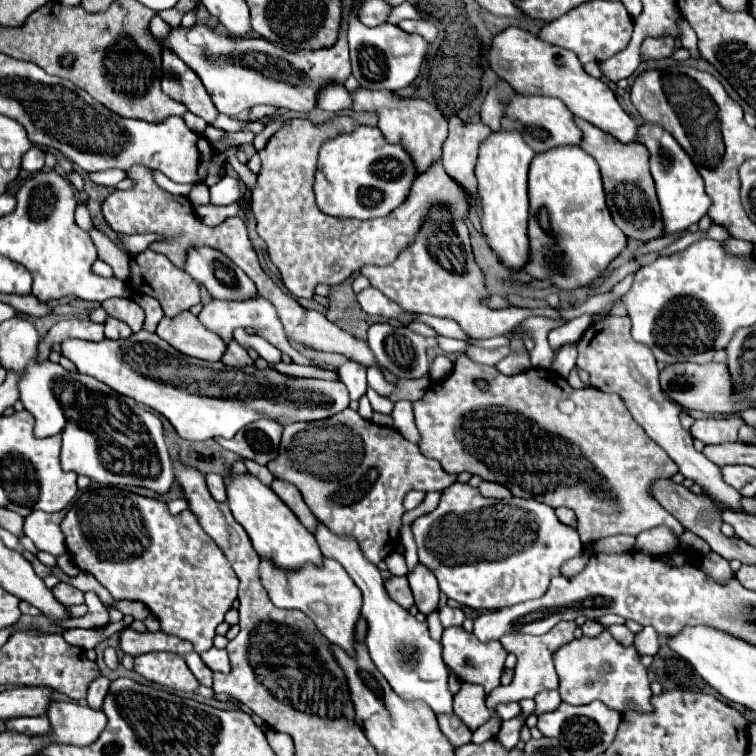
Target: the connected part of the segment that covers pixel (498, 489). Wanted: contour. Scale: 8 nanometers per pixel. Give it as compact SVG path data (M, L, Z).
M481 482L479 490L483 496L489 496L489 498L509 498L511 496L509 488L505 488L503 484L497 484L497 482Z

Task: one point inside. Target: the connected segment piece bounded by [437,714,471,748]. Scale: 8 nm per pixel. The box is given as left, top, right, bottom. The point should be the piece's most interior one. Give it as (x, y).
(453, 728)

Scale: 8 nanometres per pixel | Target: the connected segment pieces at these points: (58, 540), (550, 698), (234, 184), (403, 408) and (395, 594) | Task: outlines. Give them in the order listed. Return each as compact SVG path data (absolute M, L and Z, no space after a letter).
M33 510L29 516L25 516L23 532L35 542L39 550L45 550L53 556L61 556L67 552L65 548L65 538L59 530L59 524L51 520L51 514Z
M543 690L535 696L535 702L537 702L535 714L543 714L543 712L553 712L561 704L561 698L557 690Z
M225 176L221 178L217 184L209 186L209 192L211 192L211 204L231 204L239 198L241 194L241 188L239 188L239 180L233 178L233 176Z
M399 400L393 408L393 428L399 430L409 442L419 442L419 434L415 432L415 420L413 420L413 402Z
M393 576L393 578L389 578L389 580L385 582L385 590L387 590L387 594L389 594L399 606L403 606L405 610L413 606L413 594L411 594L407 576L401 576L401 578Z

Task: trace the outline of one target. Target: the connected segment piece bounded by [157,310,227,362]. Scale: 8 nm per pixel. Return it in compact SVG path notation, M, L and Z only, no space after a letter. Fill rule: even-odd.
M189 310L177 314L175 318L163 316L157 326L157 336L177 348L181 354L209 362L221 360L227 348L225 342L215 332L209 332Z

